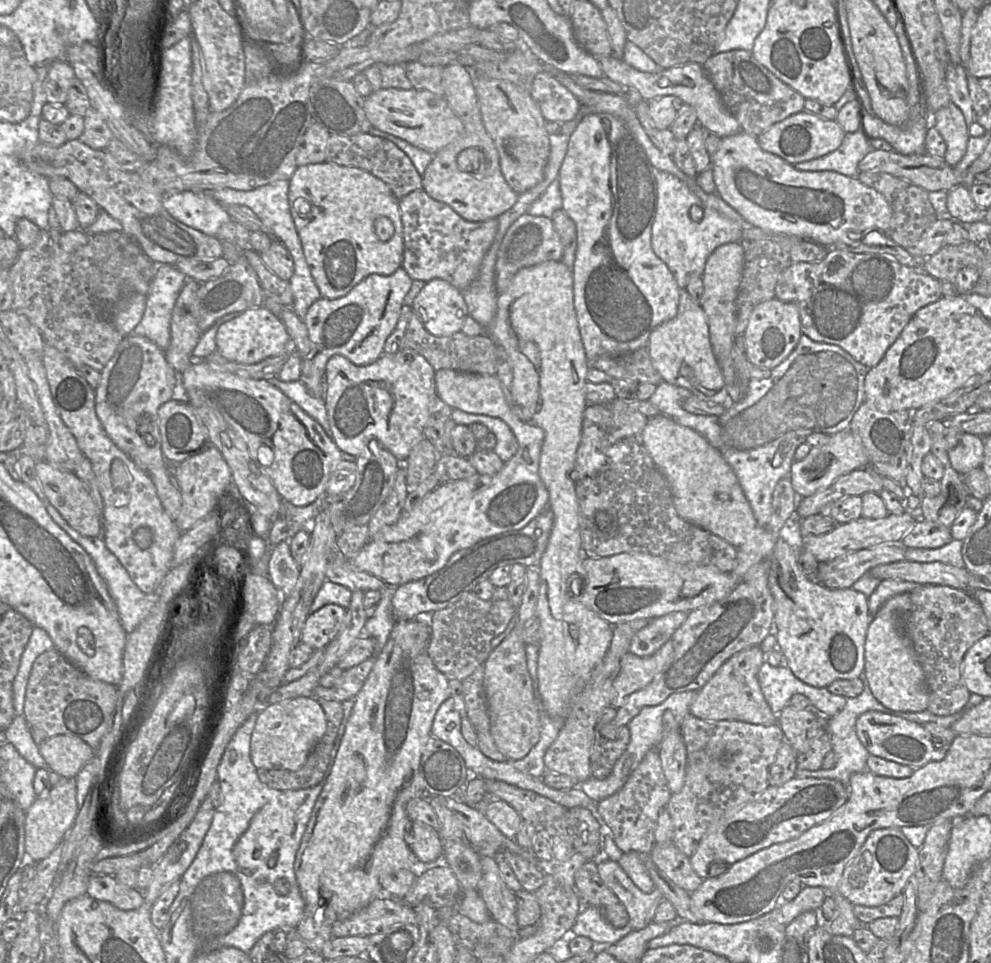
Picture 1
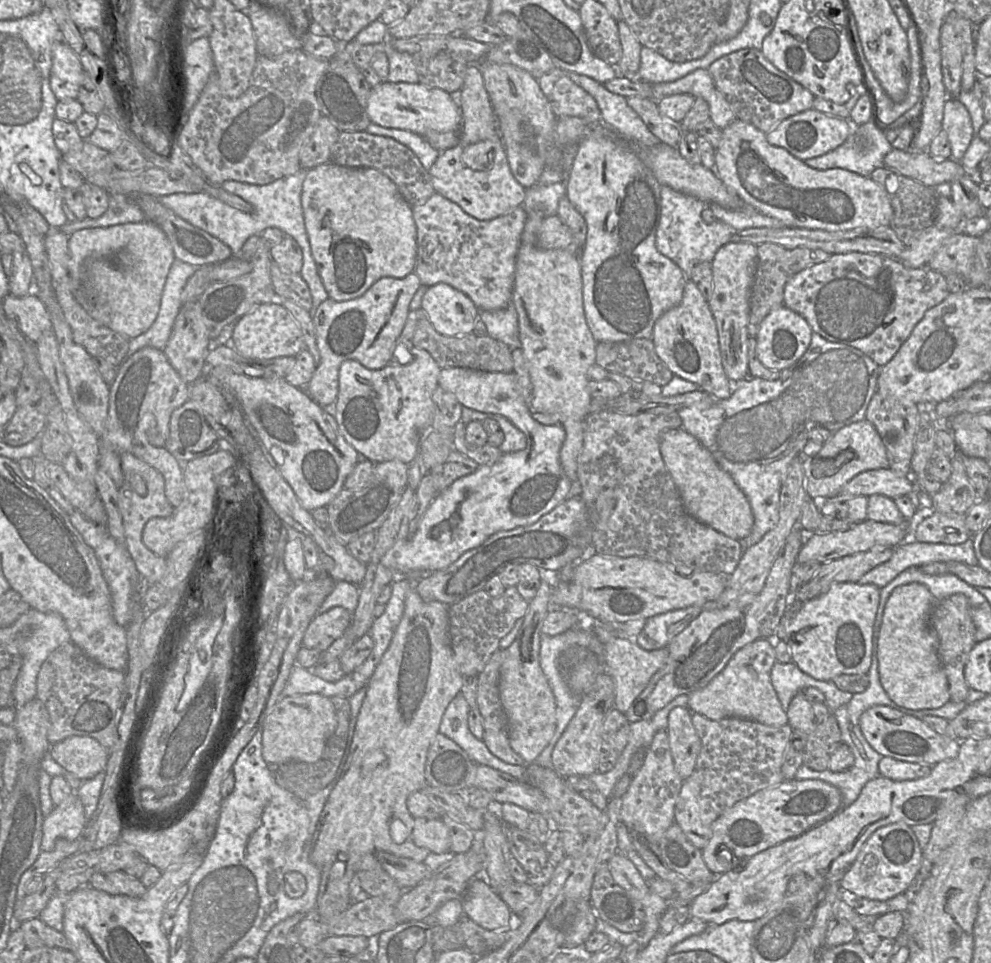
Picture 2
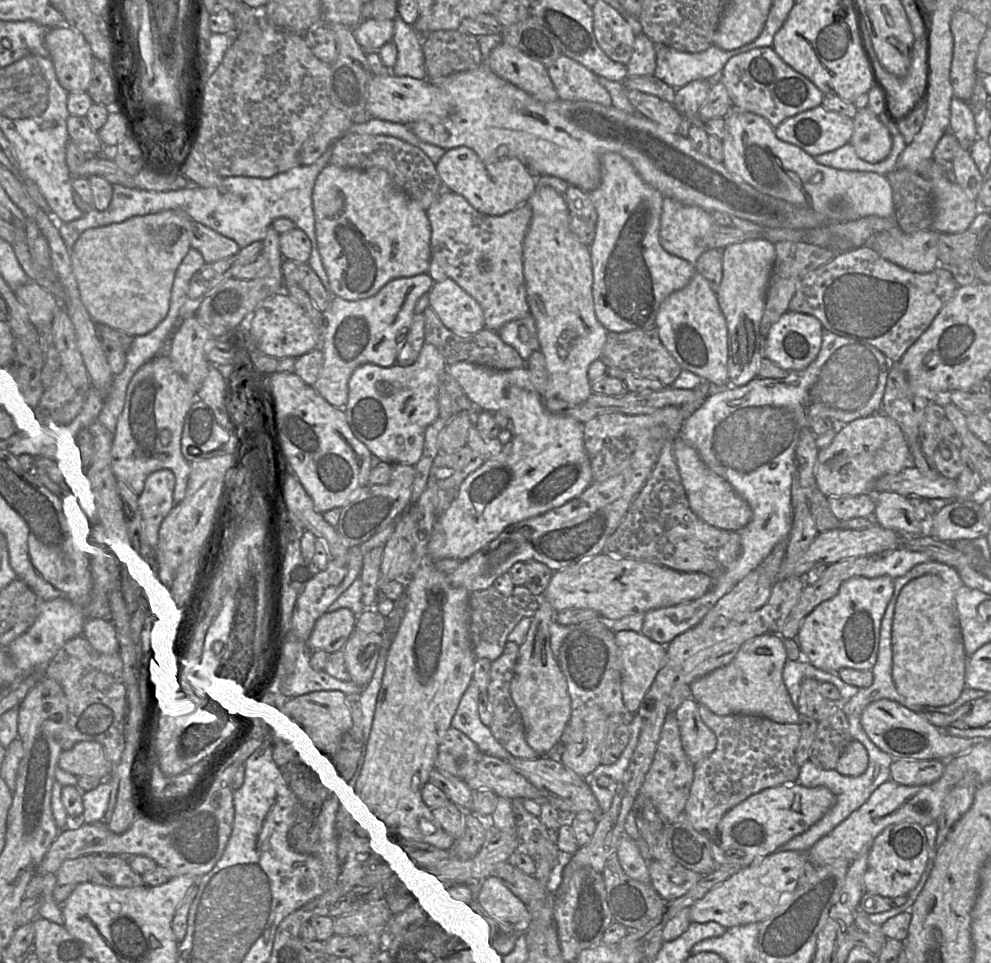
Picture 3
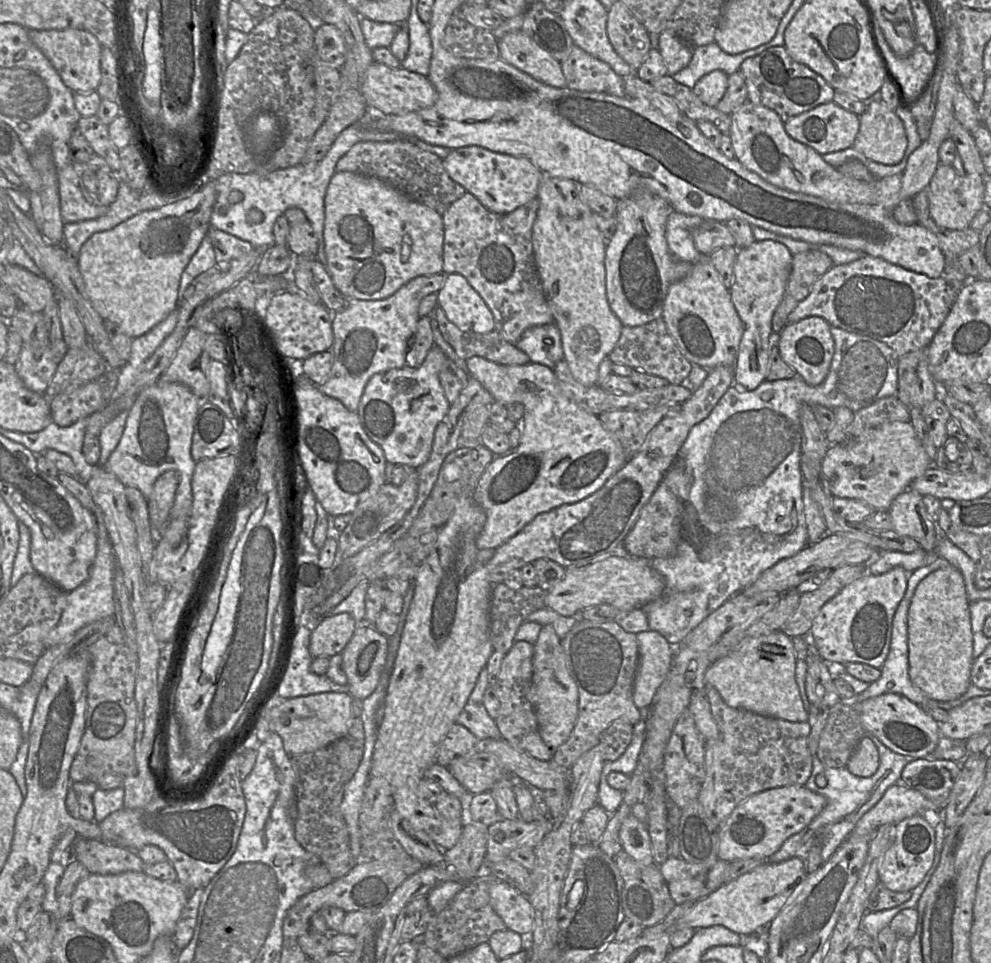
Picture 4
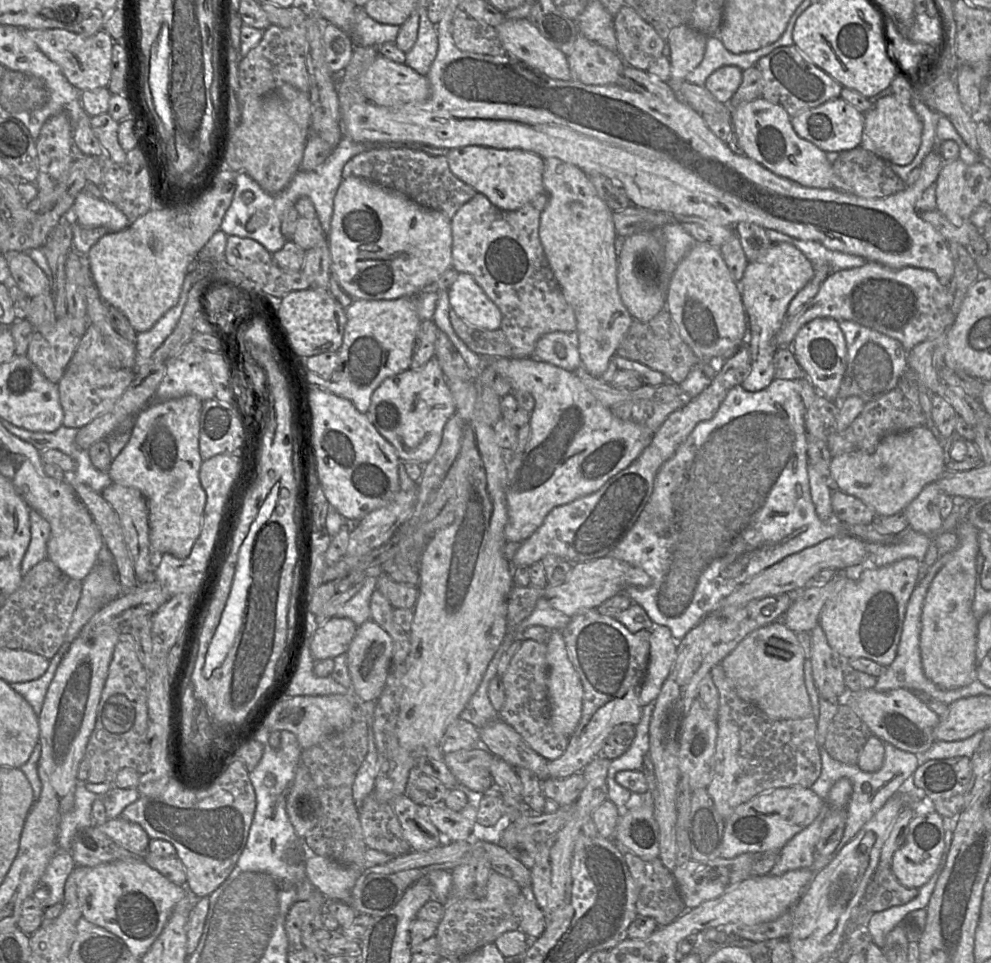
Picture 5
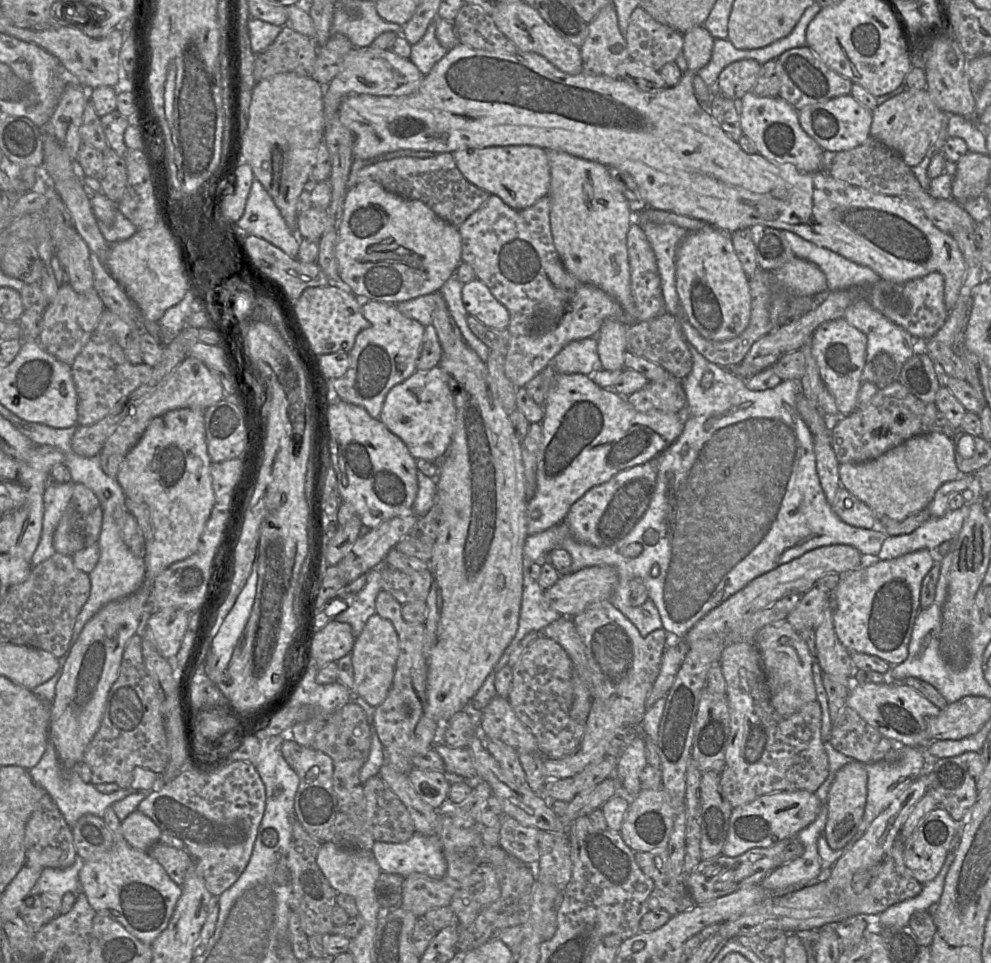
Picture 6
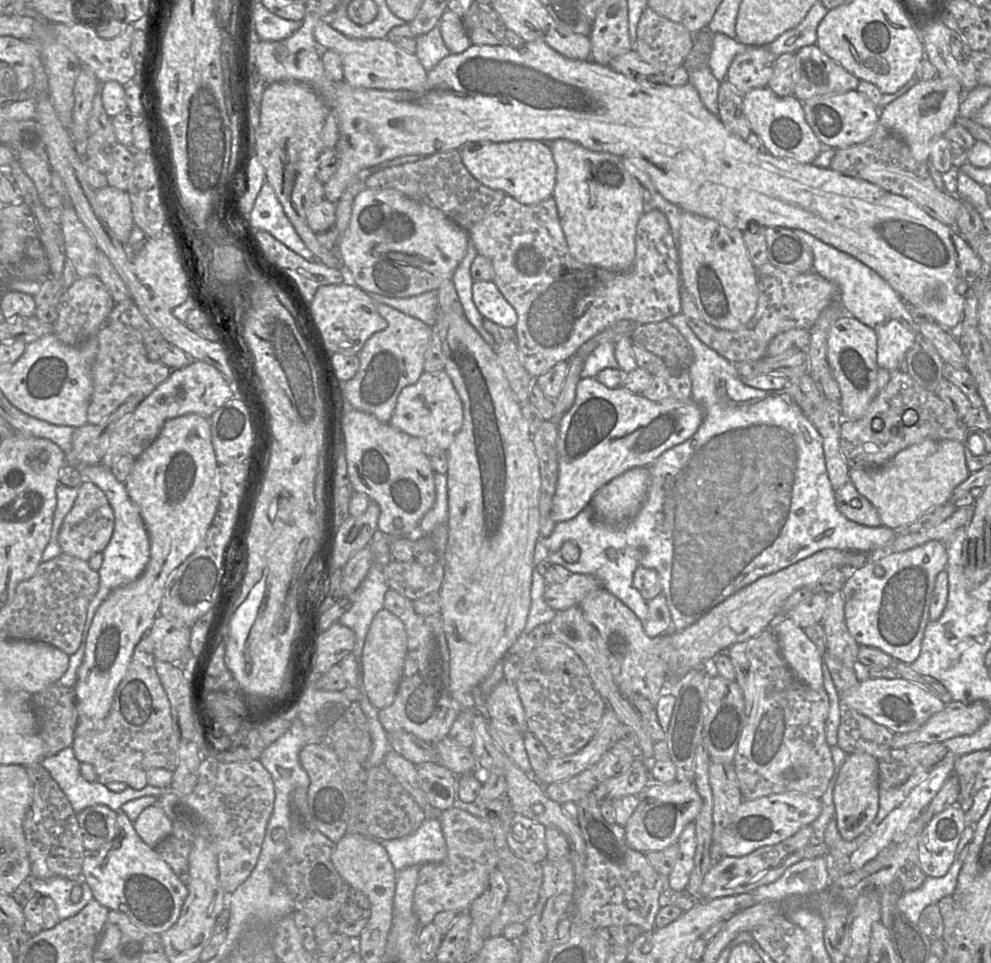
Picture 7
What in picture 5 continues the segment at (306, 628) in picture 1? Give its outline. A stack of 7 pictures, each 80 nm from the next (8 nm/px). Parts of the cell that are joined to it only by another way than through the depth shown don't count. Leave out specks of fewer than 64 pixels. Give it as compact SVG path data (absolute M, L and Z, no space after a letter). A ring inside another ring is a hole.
M332 617L318 626L310 642L310 652L315 661L334 659L347 652L357 630L349 618Z

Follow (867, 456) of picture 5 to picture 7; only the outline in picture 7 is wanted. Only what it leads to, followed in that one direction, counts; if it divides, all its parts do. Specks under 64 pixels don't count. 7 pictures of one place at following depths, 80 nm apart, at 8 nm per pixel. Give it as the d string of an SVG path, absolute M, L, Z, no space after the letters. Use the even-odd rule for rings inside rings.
M924 440L901 450L882 466L850 468L849 481L877 509L882 526L903 530L929 510L949 502L954 489L970 474L961 442Z

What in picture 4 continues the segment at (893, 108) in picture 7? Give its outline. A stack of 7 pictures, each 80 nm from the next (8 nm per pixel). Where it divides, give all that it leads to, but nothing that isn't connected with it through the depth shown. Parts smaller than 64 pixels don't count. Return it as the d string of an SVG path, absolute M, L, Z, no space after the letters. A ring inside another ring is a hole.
M883 100L866 105L853 147L866 159L894 165L907 149L907 136L899 116Z

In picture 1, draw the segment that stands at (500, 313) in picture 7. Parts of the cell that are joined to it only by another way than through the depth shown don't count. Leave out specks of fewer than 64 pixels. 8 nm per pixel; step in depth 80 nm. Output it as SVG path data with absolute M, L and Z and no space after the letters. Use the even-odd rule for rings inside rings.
M443 279L426 282L411 308L426 330L439 337L460 333L468 317L463 293Z

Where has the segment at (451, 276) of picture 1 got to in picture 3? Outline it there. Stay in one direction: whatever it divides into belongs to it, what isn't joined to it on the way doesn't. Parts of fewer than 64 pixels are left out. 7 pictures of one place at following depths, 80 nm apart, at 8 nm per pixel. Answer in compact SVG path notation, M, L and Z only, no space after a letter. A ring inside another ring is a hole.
M448 192L428 209L431 258L427 274L434 283L452 279L481 306L485 328L498 332L506 323L530 315L523 273L523 244L532 210L524 203L500 216L476 211L459 194Z

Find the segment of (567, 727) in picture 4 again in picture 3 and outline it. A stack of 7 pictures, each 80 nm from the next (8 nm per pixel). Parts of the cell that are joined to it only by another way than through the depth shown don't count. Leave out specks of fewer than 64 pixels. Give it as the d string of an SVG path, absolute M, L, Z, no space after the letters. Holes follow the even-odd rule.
M541 596L541 603L531 618L525 641L519 646L519 654L510 684L510 694L521 714L525 738L529 746L540 756L545 756L559 742L571 717L571 697L566 678L550 645L550 625L556 612Z

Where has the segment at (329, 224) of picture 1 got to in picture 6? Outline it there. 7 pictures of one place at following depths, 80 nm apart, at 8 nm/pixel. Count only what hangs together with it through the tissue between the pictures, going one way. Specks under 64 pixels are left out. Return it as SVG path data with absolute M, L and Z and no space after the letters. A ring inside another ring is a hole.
M358 183L347 190L343 205L343 215L338 229L335 256L338 264L338 277L344 284L342 286L349 288L355 296L367 297L371 301L397 304L422 295L436 293L450 279L462 262L461 252L462 239L458 226L455 226L438 216L425 203L392 193L374 183Z

